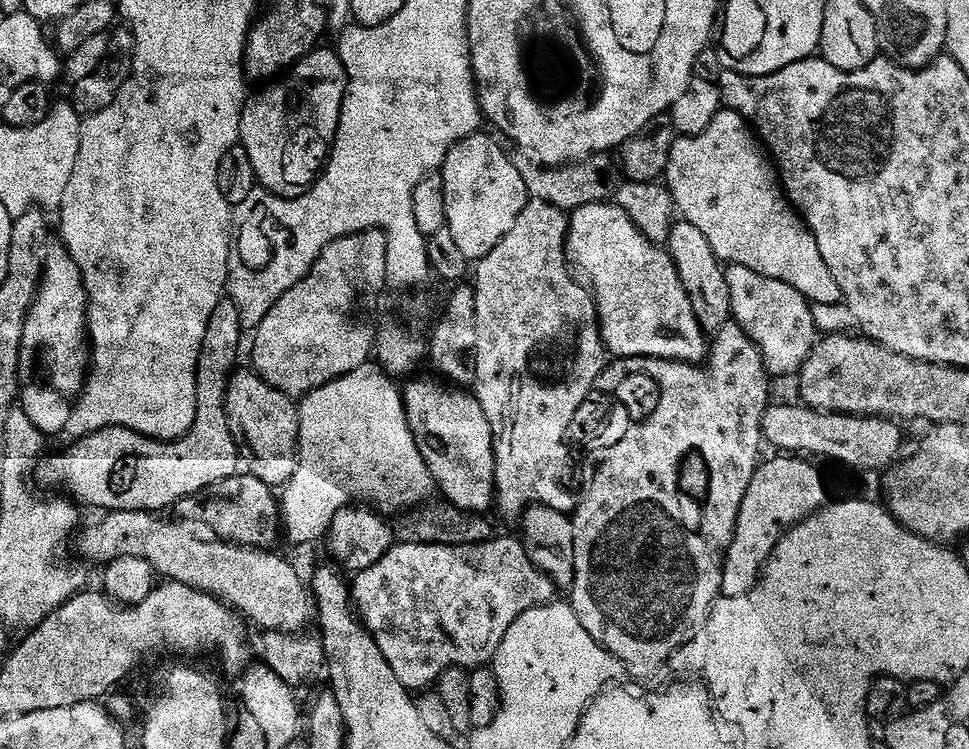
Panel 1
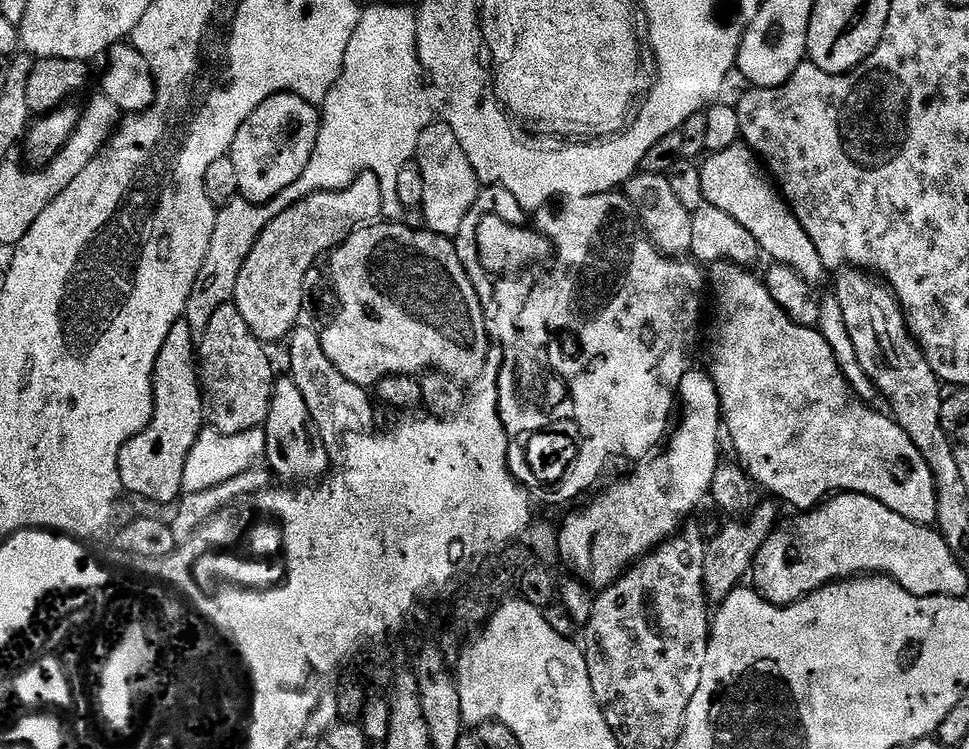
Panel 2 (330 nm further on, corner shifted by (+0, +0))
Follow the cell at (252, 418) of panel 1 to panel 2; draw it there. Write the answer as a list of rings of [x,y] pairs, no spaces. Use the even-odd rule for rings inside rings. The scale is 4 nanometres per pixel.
[[[229,302],[214,310],[214,318],[210,318],[206,334],[198,344],[198,367],[207,427],[229,436],[263,425],[272,401],[274,373],[264,353],[264,344],[246,326],[235,303]]]

